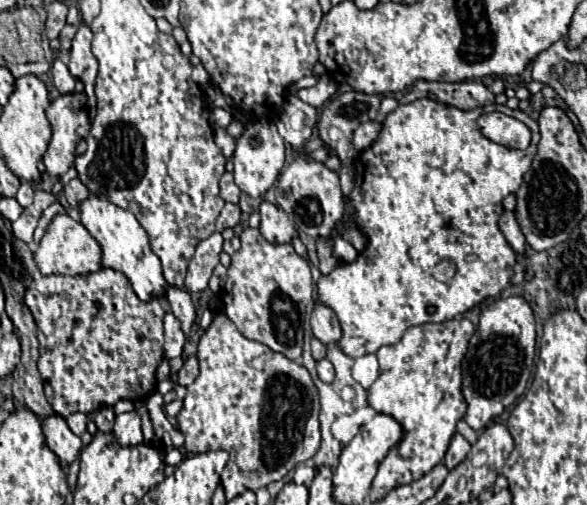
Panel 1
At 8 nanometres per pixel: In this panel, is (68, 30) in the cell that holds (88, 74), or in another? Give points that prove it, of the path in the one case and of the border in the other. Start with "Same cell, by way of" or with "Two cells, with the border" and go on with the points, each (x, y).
Two cells, with the border (68, 52), (71, 50), (73, 39), (75, 38), (77, 31), (79, 30), (80, 24)

